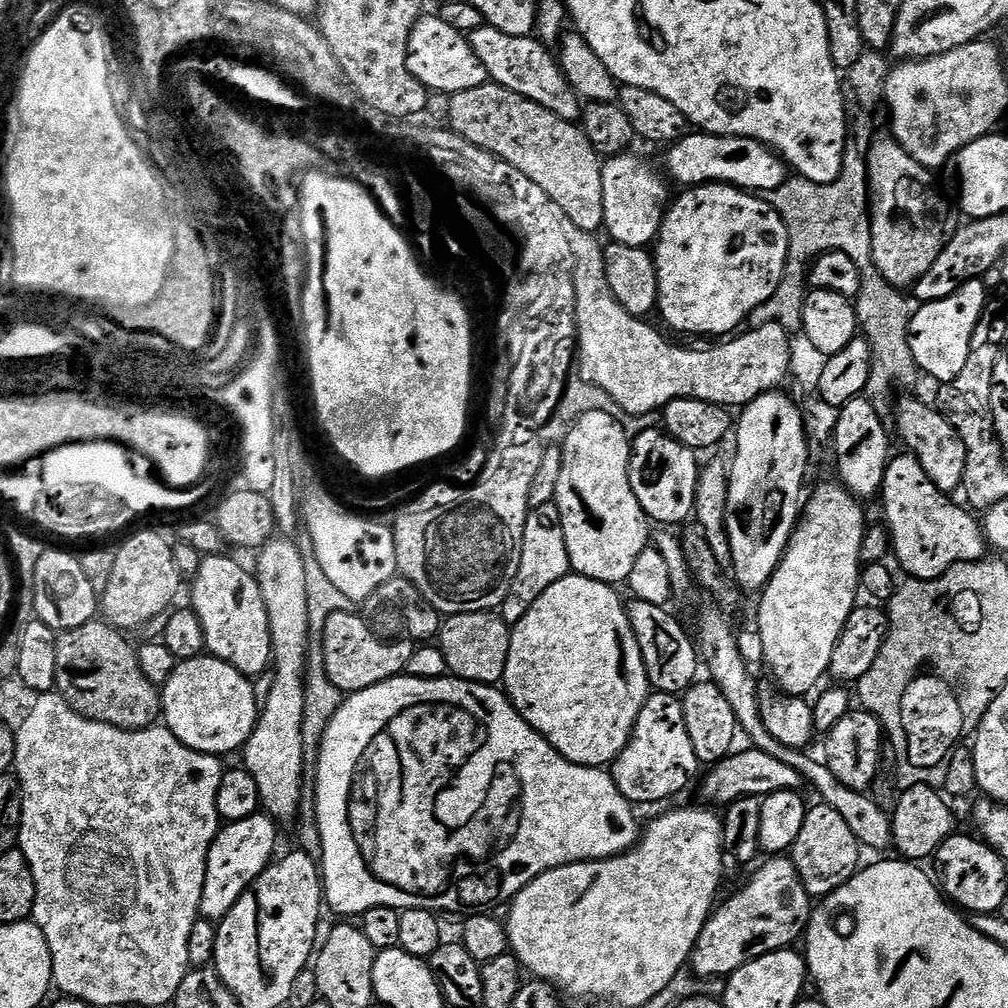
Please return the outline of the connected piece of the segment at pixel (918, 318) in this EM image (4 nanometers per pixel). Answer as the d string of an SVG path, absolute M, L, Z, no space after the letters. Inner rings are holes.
M981 279L968 280L961 288L954 290L954 294L929 304L921 303L913 311L909 324L909 344L921 373L933 375L941 384L948 384L962 374L966 358L970 358L974 330L989 299L990 293Z

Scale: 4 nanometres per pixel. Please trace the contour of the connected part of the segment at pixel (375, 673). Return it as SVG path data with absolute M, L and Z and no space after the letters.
M332 612L324 631L326 674L330 682L338 686L340 692L345 694L361 692L370 686L378 686L378 682L386 682L401 675L406 662L410 662L410 654L414 654L416 647L417 645L407 638L396 638L391 642L381 638L372 631L363 615Z

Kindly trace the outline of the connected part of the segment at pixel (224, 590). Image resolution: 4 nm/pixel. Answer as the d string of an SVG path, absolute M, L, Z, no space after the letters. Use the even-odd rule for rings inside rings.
M228 554L206 556L199 562L190 607L202 622L205 649L246 677L263 677L272 664L272 635L266 602L262 602L255 575Z

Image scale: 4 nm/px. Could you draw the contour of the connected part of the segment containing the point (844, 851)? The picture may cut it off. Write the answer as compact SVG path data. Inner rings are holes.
M816 802L816 805L813 803L809 807L806 822L802 822L802 831L790 850L790 859L798 870L798 878L808 895L823 898L856 875L862 864L860 852L862 853L862 845L856 840L854 831L850 830L842 815L823 802Z

